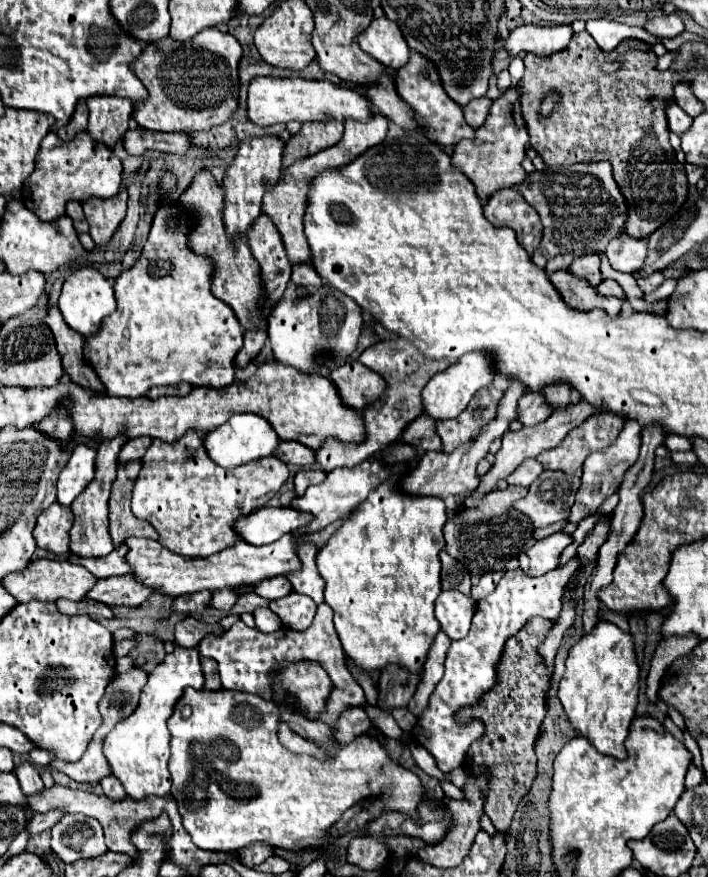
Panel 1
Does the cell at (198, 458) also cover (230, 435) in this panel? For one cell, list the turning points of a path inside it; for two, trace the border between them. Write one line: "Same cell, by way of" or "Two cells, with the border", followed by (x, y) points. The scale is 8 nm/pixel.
Two cells, with the border (204, 435), (206, 451), (210, 459), (213, 459), (214, 463), (217, 463), (220, 467), (233, 469), (234, 467), (244, 466), (246, 463), (262, 459)

